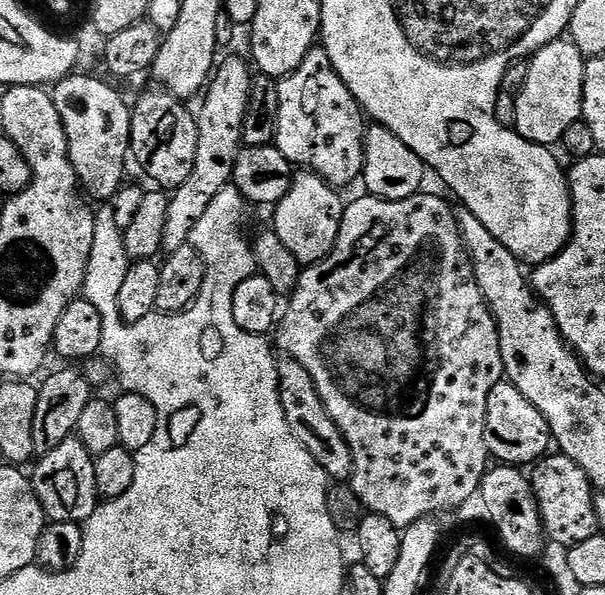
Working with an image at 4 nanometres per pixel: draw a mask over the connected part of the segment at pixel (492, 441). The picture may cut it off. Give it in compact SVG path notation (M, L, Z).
M501 383L489 390L489 406L485 410L485 442L487 451L495 456L503 466L534 465L552 451L553 441L549 422L545 422L545 414L517 390L517 386Z

